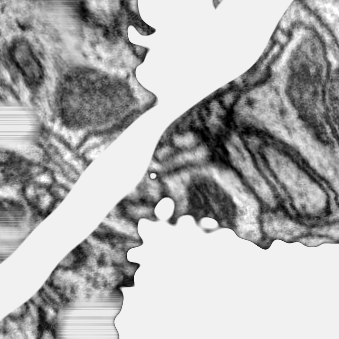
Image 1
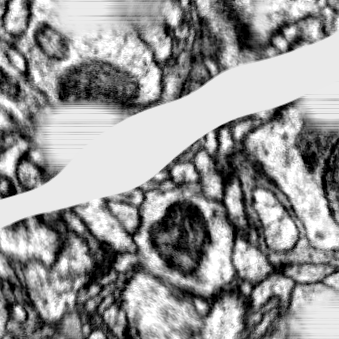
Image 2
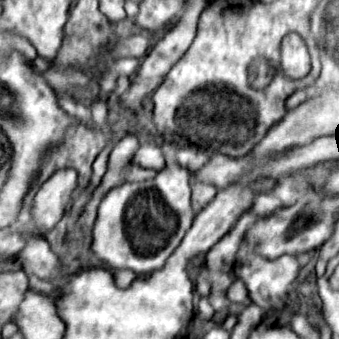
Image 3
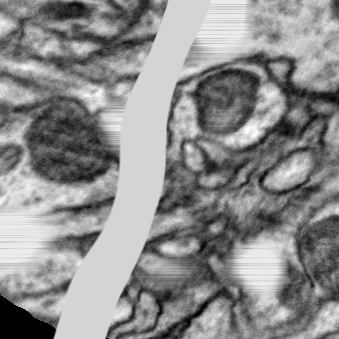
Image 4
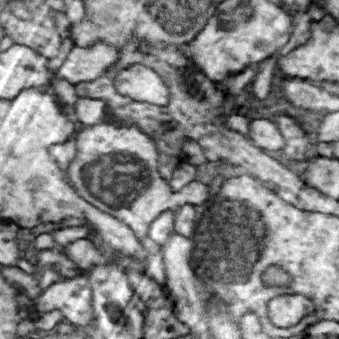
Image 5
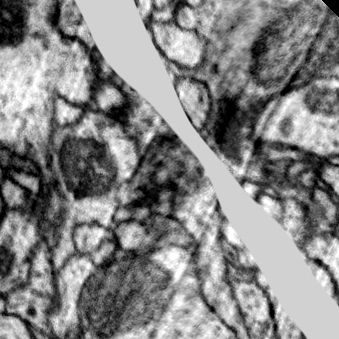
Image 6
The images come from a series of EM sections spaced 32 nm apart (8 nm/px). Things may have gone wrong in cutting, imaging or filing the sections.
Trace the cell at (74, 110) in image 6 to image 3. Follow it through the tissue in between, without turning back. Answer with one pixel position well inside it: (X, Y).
(123, 277)

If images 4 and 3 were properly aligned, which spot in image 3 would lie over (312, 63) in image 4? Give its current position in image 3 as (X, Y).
(98, 299)

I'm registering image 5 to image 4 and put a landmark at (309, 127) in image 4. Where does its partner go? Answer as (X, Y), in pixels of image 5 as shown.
(92, 95)

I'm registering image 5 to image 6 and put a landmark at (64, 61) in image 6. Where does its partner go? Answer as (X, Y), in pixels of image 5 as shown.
(28, 115)

